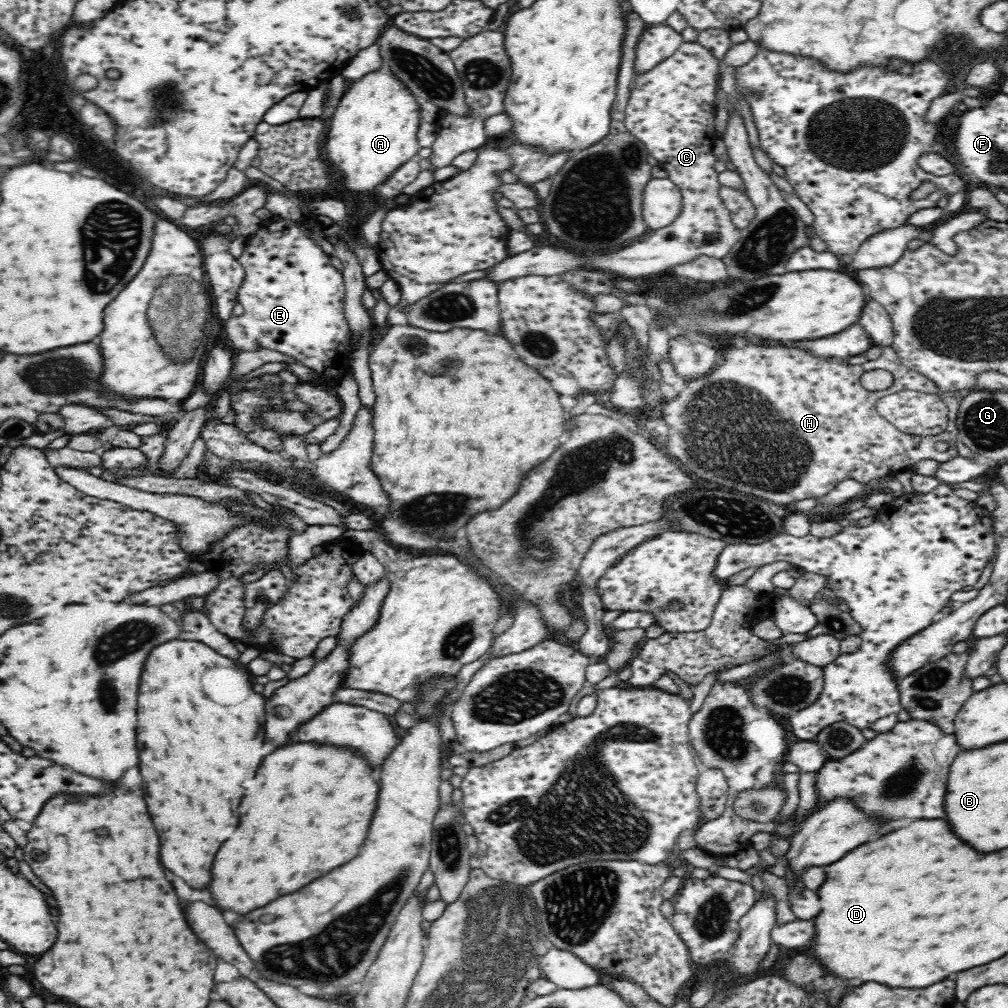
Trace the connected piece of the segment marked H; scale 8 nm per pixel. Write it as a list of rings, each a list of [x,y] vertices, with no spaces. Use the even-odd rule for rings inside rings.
[[[746,342],[744,346],[740,346],[740,344],[725,346],[720,343],[718,344],[718,350],[720,354],[722,354],[722,362],[718,362],[706,376],[688,379],[686,382],[683,382],[682,385],[677,386],[677,398],[671,401],[666,400],[660,405],[661,419],[664,420],[667,425],[662,429],[663,436],[666,436],[666,454],[670,454],[669,457],[675,460],[675,462],[679,461],[680,465],[682,464],[688,472],[695,474],[698,478],[706,480],[708,483],[712,482],[714,484],[720,484],[720,486],[728,486],[728,488],[746,492],[760,497],[761,499],[768,499],[775,507],[779,505],[786,506],[791,502],[798,503],[799,500],[810,497],[829,496],[831,490],[834,490],[835,486],[840,481],[847,479],[866,482],[877,477],[894,476],[901,471],[914,467],[920,460],[935,460],[941,463],[959,456],[958,429],[954,418],[958,416],[958,411],[960,411],[960,401],[953,401],[954,410],[949,415],[948,428],[933,438],[916,437],[915,435],[902,432],[898,427],[878,414],[876,411],[876,402],[878,402],[882,396],[894,394],[894,392],[898,392],[899,390],[906,390],[906,388],[908,388],[908,390],[919,390],[919,392],[942,395],[930,379],[920,375],[915,369],[901,364],[899,356],[892,347],[884,347],[882,349],[883,354],[878,360],[867,361],[861,366],[852,366],[849,364],[842,364],[840,361],[821,360],[816,358],[816,356],[810,356],[802,350],[791,348],[786,345],[766,344],[765,346],[765,344],[750,344]],[[877,369],[886,370],[894,379],[888,388],[878,390],[878,392],[870,392],[861,385],[861,378],[864,372]],[[938,442],[946,442],[946,444],[948,444],[947,450],[938,450],[938,448],[936,448]]]

